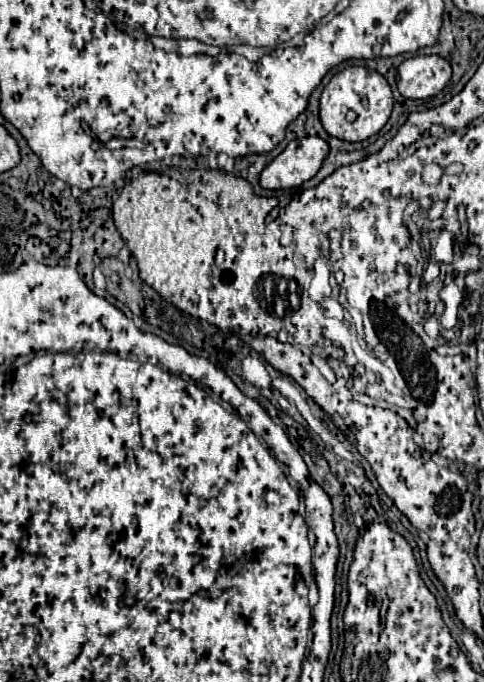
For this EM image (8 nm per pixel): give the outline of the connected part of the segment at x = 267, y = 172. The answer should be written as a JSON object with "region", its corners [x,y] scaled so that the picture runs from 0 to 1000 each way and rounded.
{"region":[[[624,201],[595,210],[595,216],[545,245],[537,271],[550,277],[599,277],[645,262],[678,227],[678,210],[661,201]]]}

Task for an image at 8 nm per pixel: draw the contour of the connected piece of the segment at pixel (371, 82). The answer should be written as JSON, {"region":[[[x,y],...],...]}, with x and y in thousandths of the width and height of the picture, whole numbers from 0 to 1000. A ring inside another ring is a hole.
{"region":[[[727,95],[707,104],[698,104],[682,122],[669,128],[661,139],[661,174],[669,189],[711,207],[748,207],[769,198],[777,198],[802,177],[810,166],[810,130],[802,119],[781,107],[760,98]],[[731,163],[736,174],[719,177],[715,166]]]}

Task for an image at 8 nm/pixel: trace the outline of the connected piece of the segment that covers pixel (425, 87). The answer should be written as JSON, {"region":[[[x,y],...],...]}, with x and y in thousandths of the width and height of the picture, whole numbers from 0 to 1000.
{"region":[[[860,81],[822,98],[818,125],[839,145],[880,145],[909,136],[934,113],[930,92],[909,81]]]}

